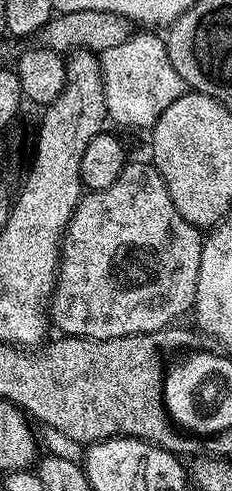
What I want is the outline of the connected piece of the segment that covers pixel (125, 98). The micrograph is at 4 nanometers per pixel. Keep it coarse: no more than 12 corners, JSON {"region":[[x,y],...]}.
{"region":[[166,40],[99,57],[108,118],[150,130],[188,92]]}

